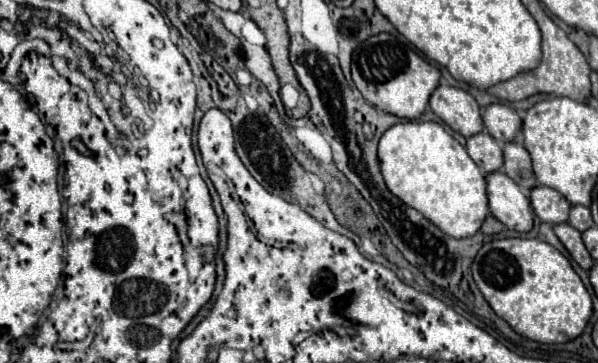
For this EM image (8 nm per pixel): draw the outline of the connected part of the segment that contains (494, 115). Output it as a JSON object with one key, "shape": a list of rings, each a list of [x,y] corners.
{"shape":[[[490,104],[482,118],[488,134],[502,146],[514,142],[522,130],[522,118],[508,104]]]}

